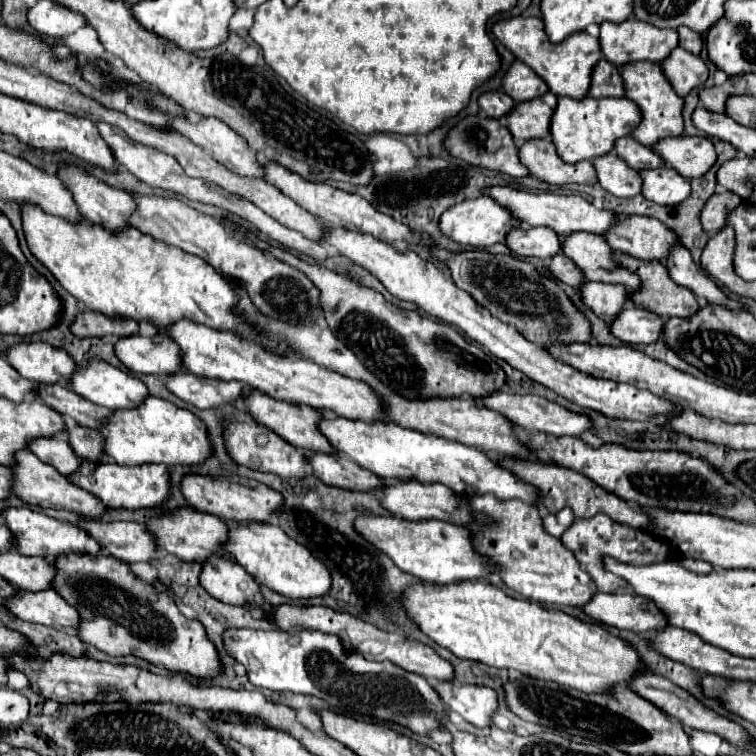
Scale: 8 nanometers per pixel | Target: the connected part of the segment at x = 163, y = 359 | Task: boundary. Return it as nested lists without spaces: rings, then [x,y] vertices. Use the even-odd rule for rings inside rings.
[[[147,322],[140,323],[137,334],[119,338],[113,344],[113,348],[115,348],[115,354],[121,360],[121,364],[127,370],[137,372],[137,374],[163,374],[163,376],[169,376],[169,374],[175,374],[177,370],[181,370],[179,346],[173,340],[169,340],[169,336],[157,334],[155,328]]]

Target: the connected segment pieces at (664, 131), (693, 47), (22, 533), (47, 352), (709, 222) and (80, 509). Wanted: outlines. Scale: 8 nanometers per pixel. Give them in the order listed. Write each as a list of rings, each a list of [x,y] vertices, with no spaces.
[[[633,62],[633,64],[625,66],[625,70],[623,70],[621,76],[625,80],[627,98],[633,100],[641,108],[641,114],[643,114],[641,124],[633,132],[633,138],[637,142],[653,148],[663,138],[681,136],[683,134],[683,106],[685,106],[685,100],[681,96],[677,96],[677,92],[673,90],[671,82],[663,74],[661,64]]]
[[[681,26],[679,30],[679,46],[693,52],[693,54],[701,54],[701,48],[703,48],[703,36],[699,32],[693,32],[691,28],[685,28]]]
[[[7,508],[1,512],[5,518],[7,528],[13,532],[13,548],[19,550],[23,556],[43,556],[47,560],[55,560],[61,554],[67,552],[87,552],[87,554],[99,554],[99,544],[89,538],[83,530],[75,528],[73,524],[59,522],[55,518],[49,518],[41,512],[29,510],[29,508]]]
[[[19,342],[5,350],[5,360],[27,380],[57,384],[75,370],[71,356],[47,342]]]
[[[723,192],[723,194],[715,194],[709,198],[709,202],[705,204],[703,212],[701,212],[701,224],[703,224],[703,230],[713,234],[713,232],[719,232],[725,222],[727,222],[727,216],[733,208],[737,208],[737,204],[741,204],[743,200],[733,194],[733,192]]]
[[[17,452],[17,468],[11,468],[13,472],[13,488],[11,494],[21,498],[23,502],[39,508],[63,508],[63,510],[73,510],[77,514],[83,514],[87,518],[97,518],[105,506],[99,498],[93,494],[85,492],[83,488],[71,484],[65,476],[61,476],[53,466],[41,462],[33,452]]]

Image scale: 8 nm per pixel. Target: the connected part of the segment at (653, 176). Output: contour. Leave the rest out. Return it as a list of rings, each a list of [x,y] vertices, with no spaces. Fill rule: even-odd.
[[[659,166],[655,170],[641,170],[643,178],[643,196],[657,204],[681,204],[681,200],[689,198],[689,180],[679,172],[667,166]]]

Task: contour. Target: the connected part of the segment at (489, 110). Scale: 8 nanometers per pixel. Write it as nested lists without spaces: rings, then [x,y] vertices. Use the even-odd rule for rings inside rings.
[[[497,90],[497,92],[487,92],[487,94],[483,94],[483,96],[479,98],[479,106],[481,106],[481,110],[483,110],[489,118],[499,120],[499,118],[507,116],[507,114],[517,106],[517,102],[515,102],[511,96],[507,96],[503,90]]]

